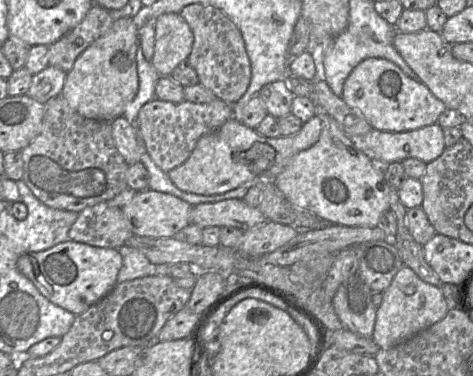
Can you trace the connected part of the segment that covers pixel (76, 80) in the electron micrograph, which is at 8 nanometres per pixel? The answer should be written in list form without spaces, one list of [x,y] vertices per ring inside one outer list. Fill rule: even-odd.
[[[131,17],[113,21],[110,29],[89,45],[66,74],[61,95],[69,106],[87,119],[113,121],[123,115],[125,107],[136,96],[139,87],[136,52],[138,28]]]

